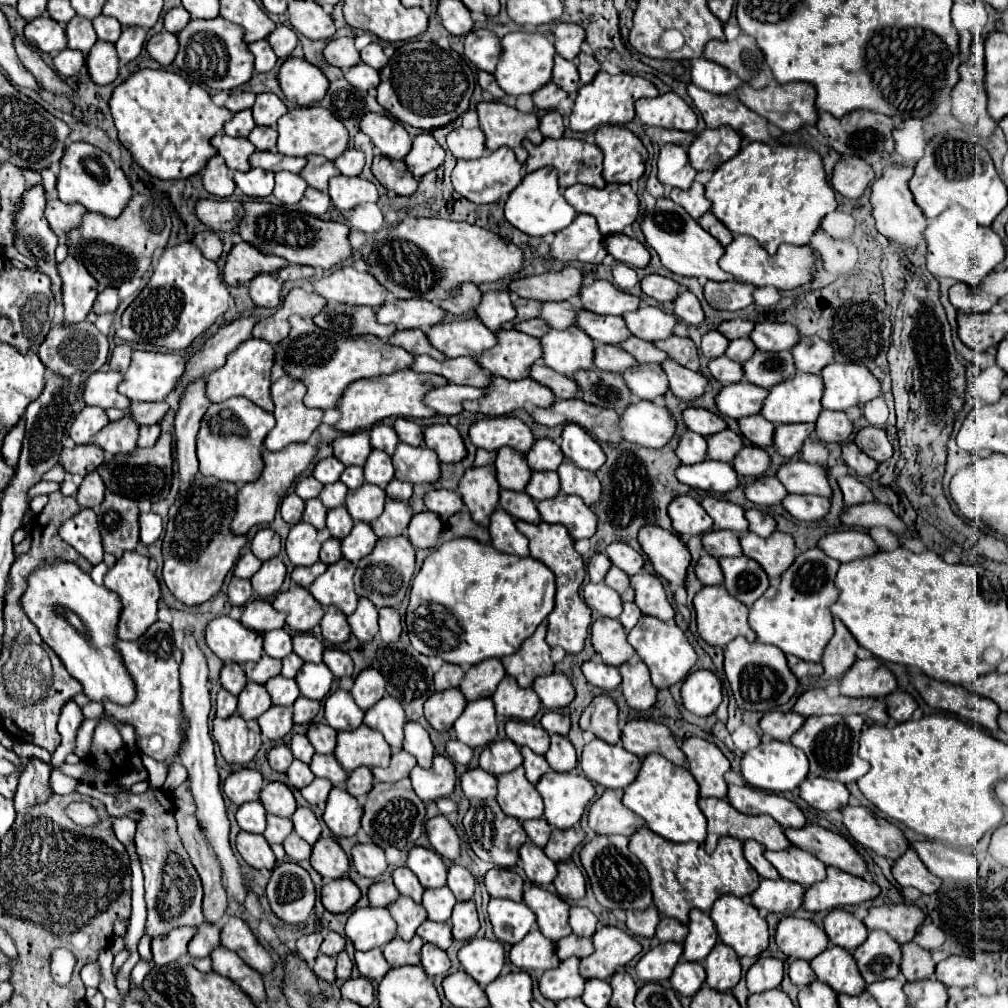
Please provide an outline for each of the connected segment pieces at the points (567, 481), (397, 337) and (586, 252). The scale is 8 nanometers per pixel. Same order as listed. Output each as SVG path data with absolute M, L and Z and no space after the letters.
M563 460L563 464L557 468L557 474L561 478L561 490L565 494L581 496L587 506L591 506L599 500L601 484L599 484L595 472L575 468L575 464L571 464L571 460Z
M407 328L405 330L397 330L387 342L391 346L405 348L413 356L427 354L427 356L433 356L435 360L445 360L445 356L435 346L431 346L431 342L427 340L427 336L421 330L407 330Z
M577 214L573 224L555 234L551 244L551 256L563 262L579 260L599 264L605 254L607 250L603 246L603 234L589 214Z

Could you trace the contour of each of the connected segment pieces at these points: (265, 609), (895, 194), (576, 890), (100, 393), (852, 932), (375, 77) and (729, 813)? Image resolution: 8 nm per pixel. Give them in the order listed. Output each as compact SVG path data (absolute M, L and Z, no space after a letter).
M253 600L243 606L243 616L241 624L253 632L265 634L275 628L285 626L285 616L277 612L267 600Z
M889 166L883 176L873 182L871 186L871 206L873 206L873 218L875 218L875 228L879 234L883 234L887 240L897 242L905 250L909 248L925 248L925 228L927 228L927 218L923 216L921 208L915 204L913 194L909 192L909 178L913 176L913 168L905 166Z
M565 860L557 864L557 878L553 880L559 896L569 900L579 900L585 896L585 878L573 860Z
M95 372L87 378L83 388L83 400L87 406L99 406L99 408L129 408L129 400L117 392L119 382L123 380L121 372Z
M835 908L827 914L825 932L835 946L847 948L849 952L853 952L867 938L865 924L843 908Z
M359 62L357 66L349 68L349 72L345 74L347 82L359 90L369 90L369 88L377 88L379 86L379 72L363 62Z
M699 798L699 808L701 808L701 812L705 814L705 818L709 822L709 826L707 826L707 838L705 838L705 848L707 850L713 848L715 842L721 836L733 836L733 838L737 838L741 842L745 842L745 840L757 840L767 850L785 850L789 846L789 840L785 838L783 828L771 816L765 816L765 814L759 814L759 816L741 814L725 798Z

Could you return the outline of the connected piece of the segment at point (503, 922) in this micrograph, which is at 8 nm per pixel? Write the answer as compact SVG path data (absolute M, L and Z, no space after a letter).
M491 898L487 912L499 942L517 944L535 924L535 914L523 902Z

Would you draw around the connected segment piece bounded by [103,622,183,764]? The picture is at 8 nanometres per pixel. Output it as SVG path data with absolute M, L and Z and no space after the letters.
M155 622L149 630L135 642L117 640L115 648L135 682L137 696L131 704L121 706L111 700L103 700L105 712L121 724L131 724L135 728L139 750L147 756L171 764L181 748L181 686L179 686L179 664L181 652L175 646L173 630L165 622Z

